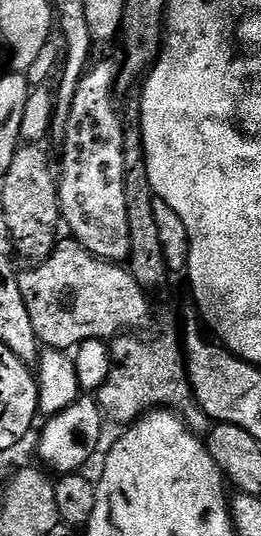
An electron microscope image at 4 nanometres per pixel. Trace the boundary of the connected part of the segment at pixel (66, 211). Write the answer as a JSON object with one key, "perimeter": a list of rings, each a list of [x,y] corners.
{"perimeter":[[[90,68],[71,100],[61,143],[61,169],[56,174],[61,220],[68,236],[99,260],[124,262],[131,237],[123,196],[123,127],[119,105],[113,102],[113,81],[101,69]]]}

